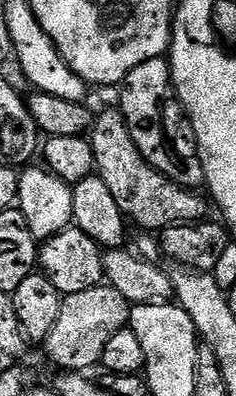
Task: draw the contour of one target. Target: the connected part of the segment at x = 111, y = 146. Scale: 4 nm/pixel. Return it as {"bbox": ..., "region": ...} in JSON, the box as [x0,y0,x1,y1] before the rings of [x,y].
{"bbox":[90,108,209,232],"region":[[[112,108],[95,115],[90,129],[90,141],[96,153],[95,173],[110,187],[110,193],[118,208],[122,208],[125,218],[135,225],[137,222],[141,231],[159,232],[168,226],[177,226],[183,222],[203,222],[209,217],[209,203],[204,203],[199,193],[174,184],[174,180],[162,176],[162,172],[153,168],[142,156],[142,152],[138,152],[134,136],[130,136],[130,128],[119,109]]]}

